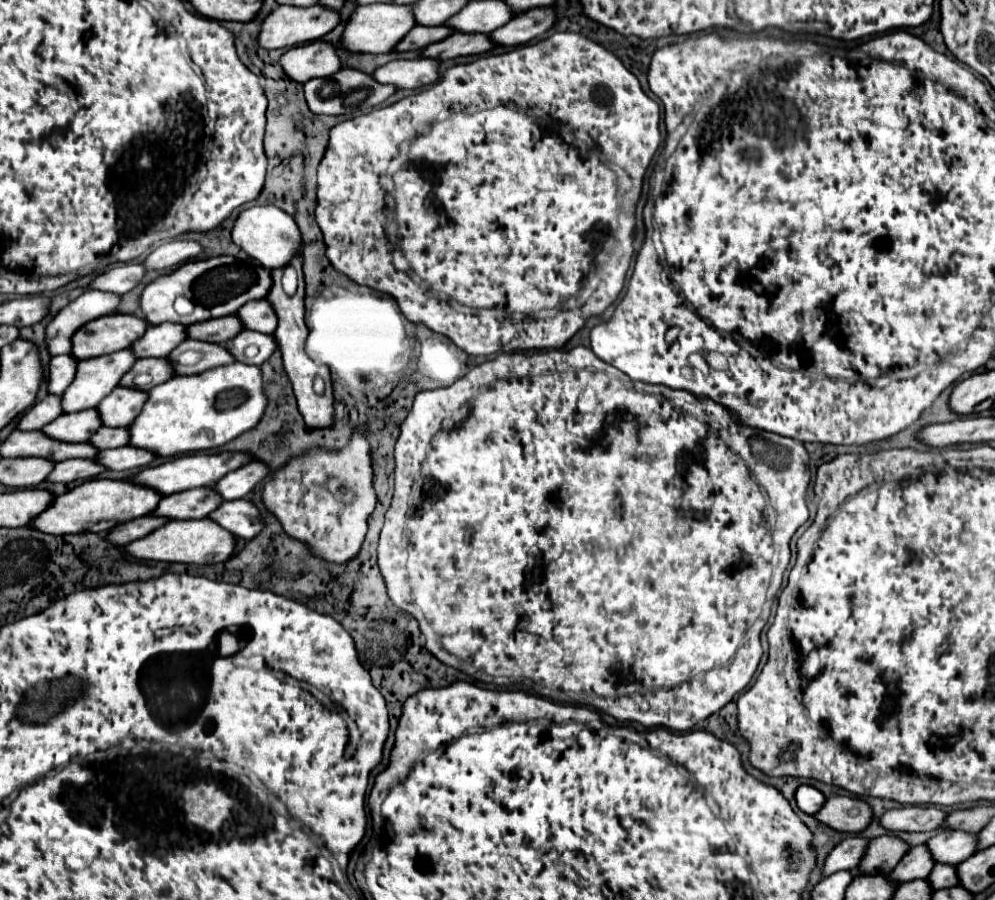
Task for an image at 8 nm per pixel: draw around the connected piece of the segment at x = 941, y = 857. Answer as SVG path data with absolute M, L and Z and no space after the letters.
M943 830L927 842L935 862L961 864L977 852L977 834L975 832L949 832Z

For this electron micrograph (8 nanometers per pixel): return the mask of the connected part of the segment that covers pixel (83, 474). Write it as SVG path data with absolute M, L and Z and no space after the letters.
M77 458L77 460L63 460L57 462L53 472L49 474L49 482L73 482L73 480L89 480L99 476L101 472L105 472L107 468L101 466L95 460L85 460L85 458Z

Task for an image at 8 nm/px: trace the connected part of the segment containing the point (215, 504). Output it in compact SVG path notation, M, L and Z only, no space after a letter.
M213 486L193 488L163 496L159 506L153 510L155 516L167 516L173 520L189 520L189 518L207 518L213 510L219 508L221 496L213 492Z

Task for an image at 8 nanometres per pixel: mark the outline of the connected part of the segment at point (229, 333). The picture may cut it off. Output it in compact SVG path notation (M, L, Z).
M233 314L233 316L223 316L221 320L205 320L201 324L191 324L187 326L187 336L193 340L227 344L243 330L245 326L241 324L239 316Z

